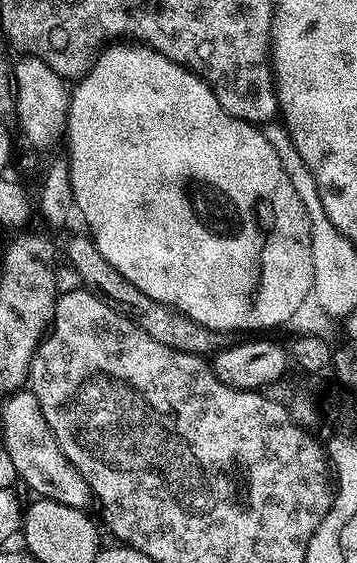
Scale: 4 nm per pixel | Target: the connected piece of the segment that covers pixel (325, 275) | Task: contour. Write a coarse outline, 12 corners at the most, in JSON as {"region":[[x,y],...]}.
{"region":[[282,123],[262,126],[265,139],[309,215],[313,301],[335,309],[335,241],[317,183]]}

